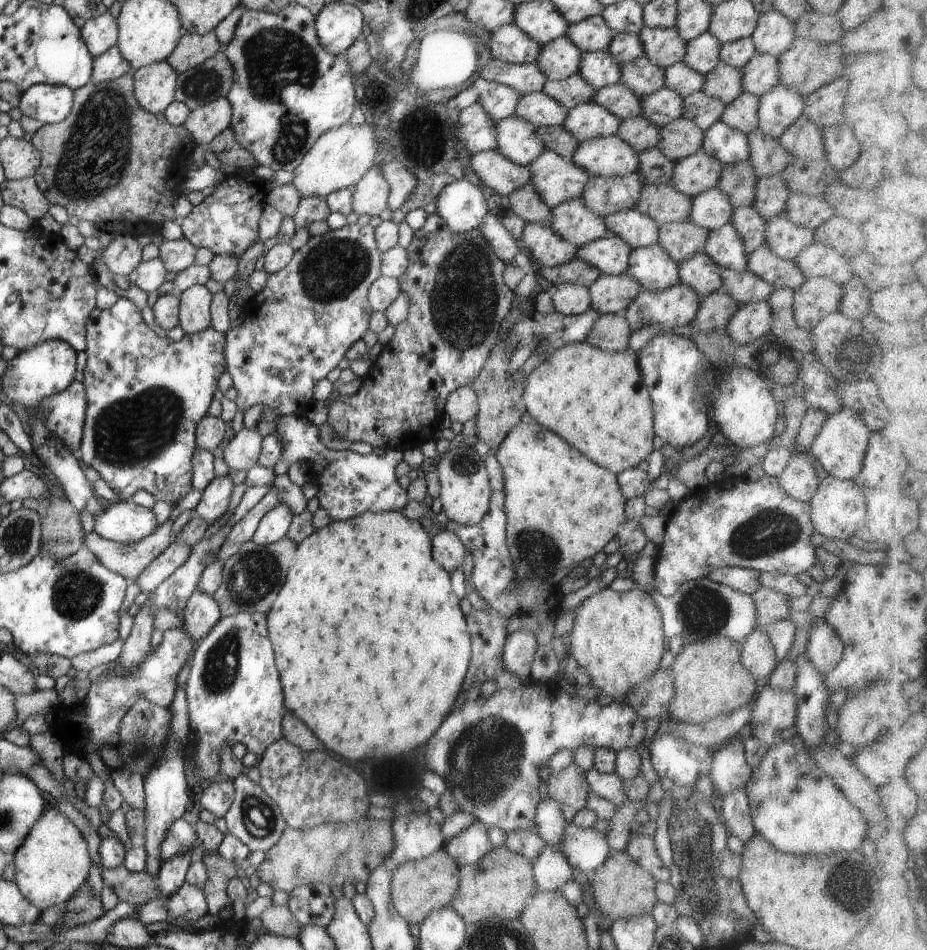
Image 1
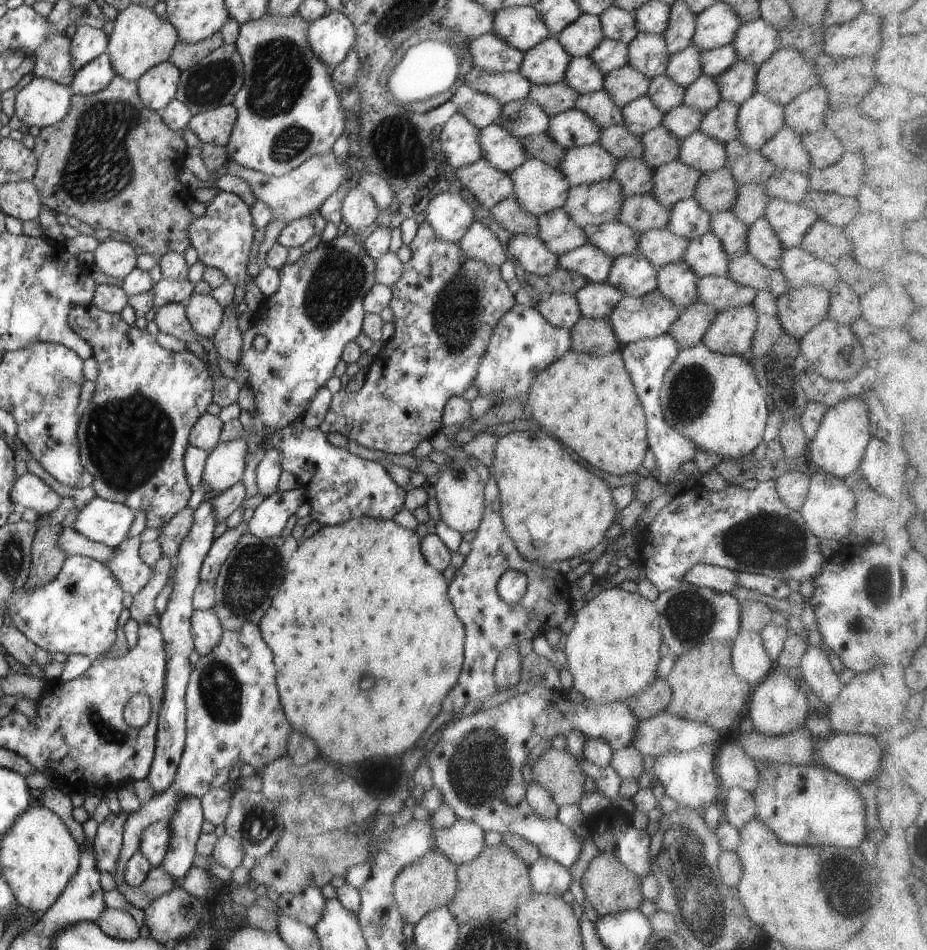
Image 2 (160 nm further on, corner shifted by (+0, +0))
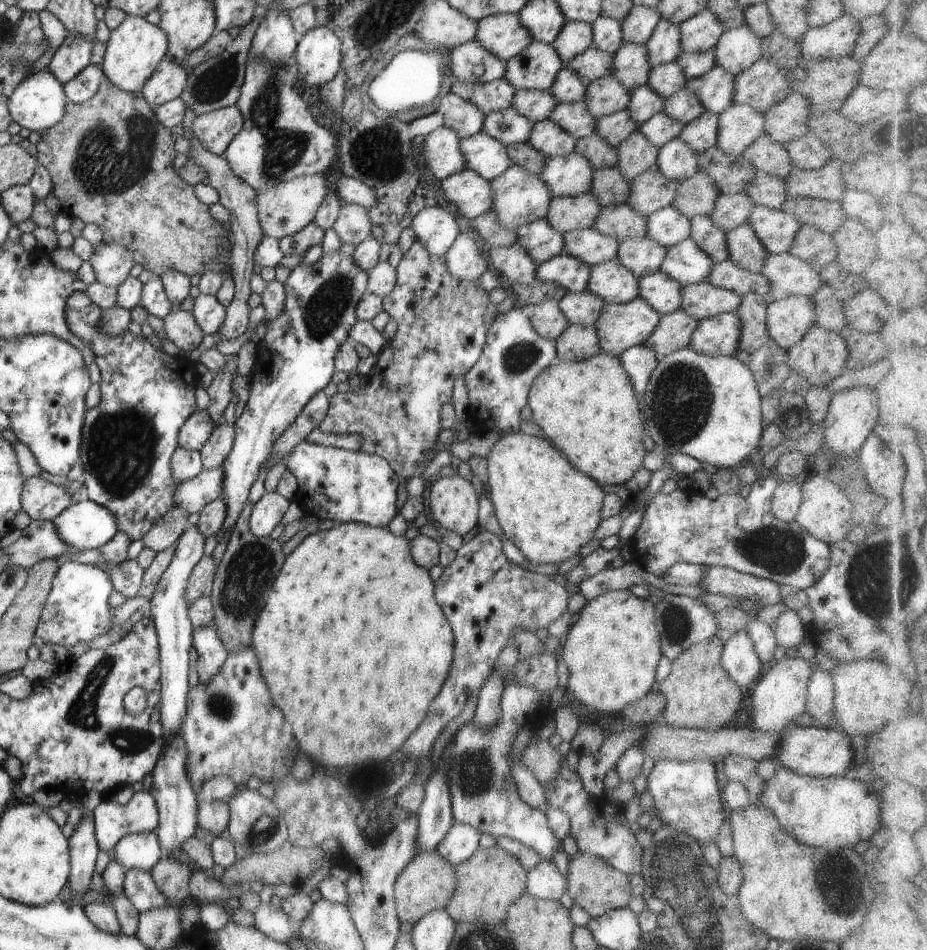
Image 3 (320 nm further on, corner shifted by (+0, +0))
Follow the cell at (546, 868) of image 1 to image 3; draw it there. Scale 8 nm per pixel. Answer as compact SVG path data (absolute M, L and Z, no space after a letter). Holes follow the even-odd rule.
M542 859L533 869L527 871L525 890L540 900L560 901L567 892L567 878L550 859Z

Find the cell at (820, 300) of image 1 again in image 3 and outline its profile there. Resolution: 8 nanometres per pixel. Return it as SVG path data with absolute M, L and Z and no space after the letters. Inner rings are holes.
M783 297L768 303L765 319L769 337L787 350L815 324L815 304L811 297Z

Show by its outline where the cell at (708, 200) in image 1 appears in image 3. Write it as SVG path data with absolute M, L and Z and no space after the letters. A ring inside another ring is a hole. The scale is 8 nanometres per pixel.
M672 205L654 211L646 218L646 237L667 249L690 237L690 219Z

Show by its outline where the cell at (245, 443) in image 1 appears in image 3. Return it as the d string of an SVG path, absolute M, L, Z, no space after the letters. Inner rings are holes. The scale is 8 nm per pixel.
M218 464L216 468L204 468L195 478L178 483L173 497L176 506L194 518L206 504L221 498L222 490L224 464Z

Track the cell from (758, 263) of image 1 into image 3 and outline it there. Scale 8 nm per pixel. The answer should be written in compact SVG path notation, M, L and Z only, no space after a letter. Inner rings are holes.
M730 259L714 263L706 281L741 297L750 293L761 294L764 297L772 287L764 275L743 269Z

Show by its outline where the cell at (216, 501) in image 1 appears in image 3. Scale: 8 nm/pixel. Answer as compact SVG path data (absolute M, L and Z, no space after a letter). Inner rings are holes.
M193 520L191 528L181 534L175 542L175 553L168 568L164 570L158 581L155 593L150 603L152 620L159 640L159 659L161 666L161 701L160 722L163 728L163 741L171 739L174 733L182 731L187 716L189 694L188 675L190 672L190 648L193 646L193 630L188 615L189 603L186 602L188 592L188 578L196 564L204 557L206 538L198 532L198 524Z

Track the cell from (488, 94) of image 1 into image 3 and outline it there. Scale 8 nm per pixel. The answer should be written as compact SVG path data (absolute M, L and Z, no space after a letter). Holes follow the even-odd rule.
M452 92L444 95L437 112L442 114L443 126L455 130L461 139L482 131L485 119L482 110Z

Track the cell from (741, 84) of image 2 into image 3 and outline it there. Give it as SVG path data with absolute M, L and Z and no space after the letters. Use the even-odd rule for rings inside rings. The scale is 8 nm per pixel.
M714 66L702 76L688 79L683 88L696 95L704 111L720 115L733 103L734 87L735 77Z

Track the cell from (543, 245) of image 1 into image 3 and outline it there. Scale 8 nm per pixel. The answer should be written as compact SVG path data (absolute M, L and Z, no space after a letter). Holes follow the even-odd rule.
M518 243L509 247L492 247L489 251L488 260L502 279L526 286L535 282L538 264Z

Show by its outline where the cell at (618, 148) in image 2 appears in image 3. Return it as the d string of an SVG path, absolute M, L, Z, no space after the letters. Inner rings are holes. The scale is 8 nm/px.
M596 132L590 136L579 138L575 142L574 152L587 158L593 169L617 166L618 159L615 147L604 143Z

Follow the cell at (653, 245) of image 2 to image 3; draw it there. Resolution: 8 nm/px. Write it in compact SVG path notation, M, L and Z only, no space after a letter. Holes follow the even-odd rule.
M650 237L628 238L619 242L618 260L624 268L635 273L638 279L659 270L667 248Z

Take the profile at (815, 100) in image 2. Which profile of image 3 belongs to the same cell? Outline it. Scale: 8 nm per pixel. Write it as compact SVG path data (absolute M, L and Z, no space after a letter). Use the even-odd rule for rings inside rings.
M790 92L763 113L765 133L773 141L787 145L802 138L810 130L807 122L811 116L809 100L800 93Z

